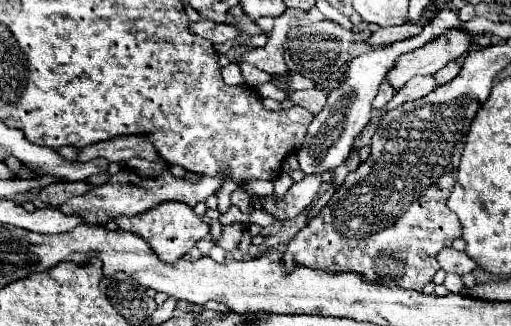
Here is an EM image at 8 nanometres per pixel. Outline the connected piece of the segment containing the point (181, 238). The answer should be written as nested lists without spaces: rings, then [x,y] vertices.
[[[162,201],[162,203],[158,203],[158,207],[152,207],[150,211],[140,213],[140,215],[132,215],[132,217],[120,215],[116,219],[116,223],[118,223],[118,229],[132,231],[138,237],[146,239],[146,243],[152,247],[152,251],[166,263],[178,261],[202,237],[206,237],[210,233],[210,225],[204,223],[202,219],[198,219],[194,209],[188,207],[186,203],[180,203],[180,201]]]

